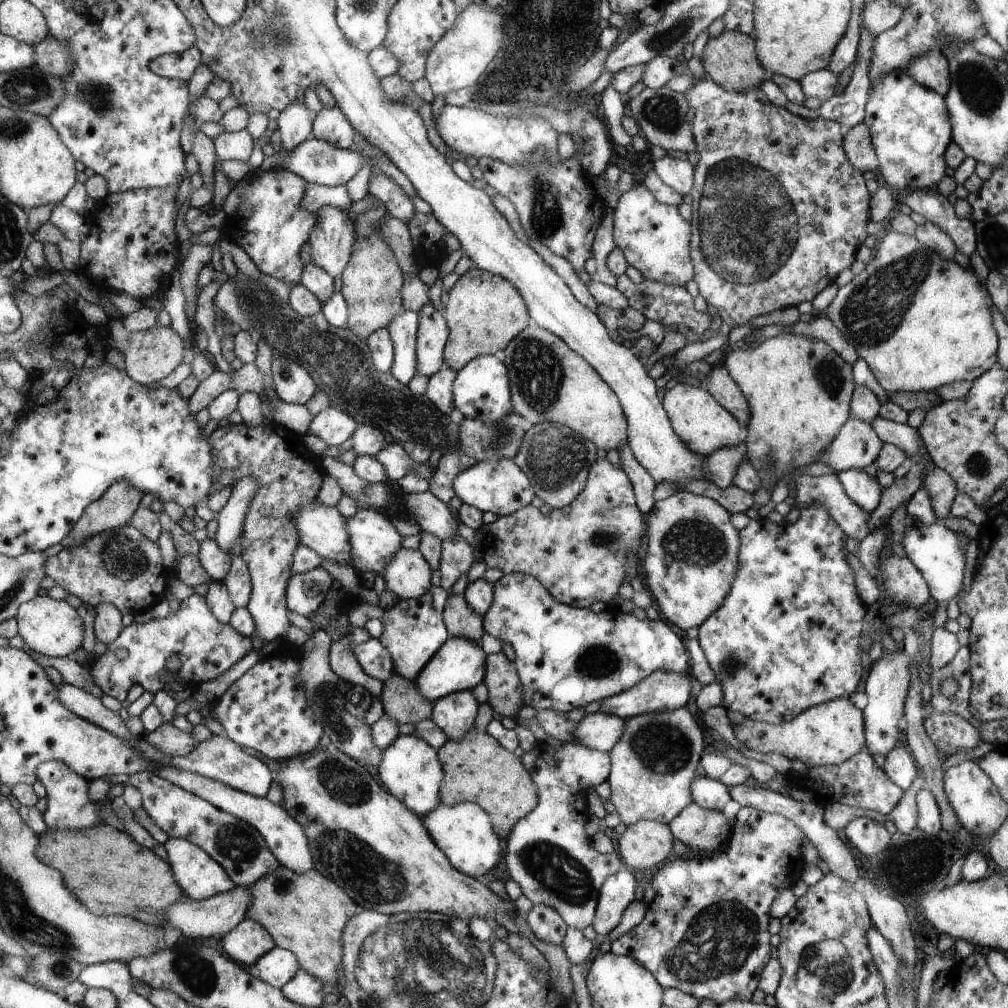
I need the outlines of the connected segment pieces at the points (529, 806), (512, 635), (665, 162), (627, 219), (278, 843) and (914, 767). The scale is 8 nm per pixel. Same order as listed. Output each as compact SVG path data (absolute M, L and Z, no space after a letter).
M472 728L460 740L448 740L437 749L446 762L446 786L441 786L441 802L452 806L462 802L478 803L490 815L497 834L511 836L513 826L537 808L537 786L528 768L486 732Z
M512 572L496 581L492 604L483 618L485 634L512 645L516 657L513 663L525 690L525 704L538 711L546 709L568 713L594 700L618 696L657 670L678 670L680 674L691 674L692 660L689 658L688 647L682 638L678 640L678 634L666 621L640 620L632 614L624 614L615 606L596 613L592 608L560 603L545 584L532 574Z
M666 154L663 158L655 159L653 170L664 184L674 188L682 196L689 194L693 187L695 167L689 160L682 160Z
M634 184L621 194L612 213L616 248L622 252L627 264L640 271L644 279L683 287L693 280L696 276L696 264L692 257L692 222L680 215L678 206L668 206L658 200L644 184Z
M164 766L160 770L154 768L154 770L146 770L146 772L156 774L158 778L168 780L170 784L175 784L192 794L198 795L201 799L207 800L214 804L214 806L220 808L220 810L224 810L224 812L233 814L236 818L248 822L252 828L256 828L260 832L268 848L270 848L272 854L278 859L282 867L297 871L298 873L304 873L307 870L314 869L314 858L312 858L312 850L310 850L306 832L286 812L282 804L274 804L266 797L256 797L246 792L240 792L240 790L234 790L232 786L222 784L218 780L210 780L206 776L192 774L192 772L184 772L184 770L172 768L172 766Z
M905 743L898 744L886 754L882 770L902 787L902 790L908 790L920 773L919 766Z

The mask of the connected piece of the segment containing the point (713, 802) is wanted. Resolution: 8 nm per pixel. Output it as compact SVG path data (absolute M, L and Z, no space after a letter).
M697 776L693 782L692 791L693 802L708 810L724 810L724 806L731 799L725 784L706 776Z

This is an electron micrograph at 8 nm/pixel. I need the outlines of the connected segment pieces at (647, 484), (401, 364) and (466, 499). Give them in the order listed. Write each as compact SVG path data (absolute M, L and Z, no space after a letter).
M622 444L619 452L620 466L630 479L632 490L634 490L636 504L642 514L649 514L655 503L653 497L656 483L648 474L648 471L638 462L632 449L628 444Z
M405 310L387 326L393 342L392 374L406 385L417 373L417 334L421 315Z
M500 460L494 464L479 462L464 470L456 477L453 488L454 494L462 500L463 504L477 507L484 512L492 512L499 517L510 516L517 510L530 505L535 496L532 481L518 468L512 460Z

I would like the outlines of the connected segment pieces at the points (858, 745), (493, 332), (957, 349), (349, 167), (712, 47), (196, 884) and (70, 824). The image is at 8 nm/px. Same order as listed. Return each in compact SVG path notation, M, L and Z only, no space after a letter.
M848 696L812 706L790 722L774 726L765 722L746 720L734 727L734 736L746 750L777 752L794 760L798 758L807 768L834 766L848 761L862 749L867 749L865 712L860 712Z
M472 266L449 291L448 302L441 306L448 324L448 340L443 350L444 364L456 371L473 358L494 355L532 325L524 296L509 279Z
M890 231L875 249L876 256L865 264L862 274L838 289L823 316L830 318L844 340L856 348L858 356L866 361L887 394L932 392L950 382L974 381L998 364L998 335L991 312L993 302L986 284L979 280L976 272L930 250L915 235Z
M314 137L304 140L302 144L298 144L290 156L286 158L282 169L304 178L306 182L335 187L340 184L347 184L347 182L356 176L356 172L364 166L366 157L361 156L352 148L346 150L336 148L336 146L330 146L328 142L322 142L322 140L316 140Z
M724 29L719 36L709 38L700 62L704 67L704 72L728 91L746 92L746 90L759 88L764 80L770 77L770 72L762 66L758 58L754 37L742 34L738 30Z
M168 837L163 845L168 854L168 860L170 860L169 866L172 868L173 874L186 897L197 901L206 900L210 897L216 897L220 893L228 893L236 888L236 883L225 870L225 867L211 855L206 854L206 851L202 850L197 844L186 839Z
M56 760L42 762L36 768L36 778L42 782L47 792L46 800L48 804L46 810L42 813L42 818L49 828L52 828L52 830L56 828L78 830L78 828L96 828L96 826L105 824L97 812L98 802L88 798L88 788L91 784L89 779L76 774L66 764L56 762Z

